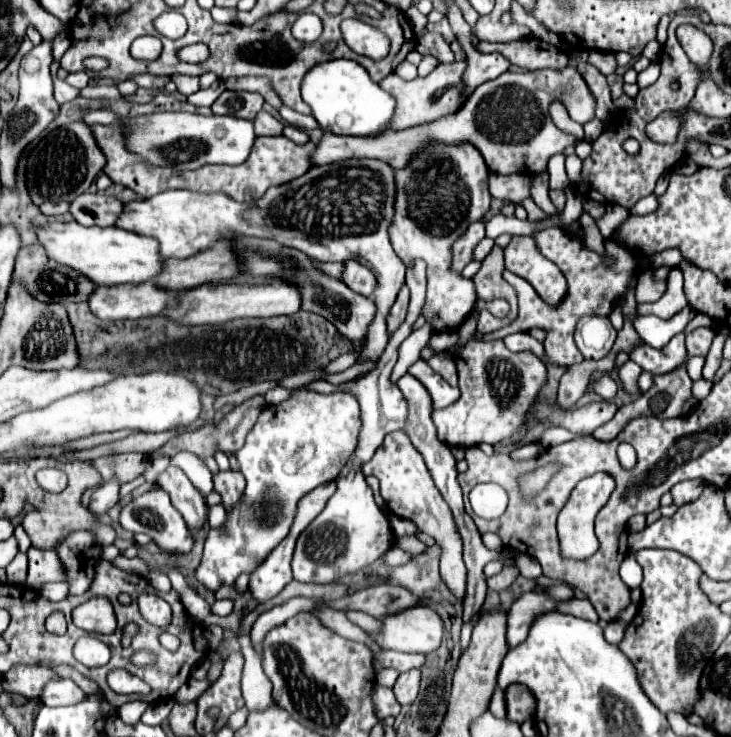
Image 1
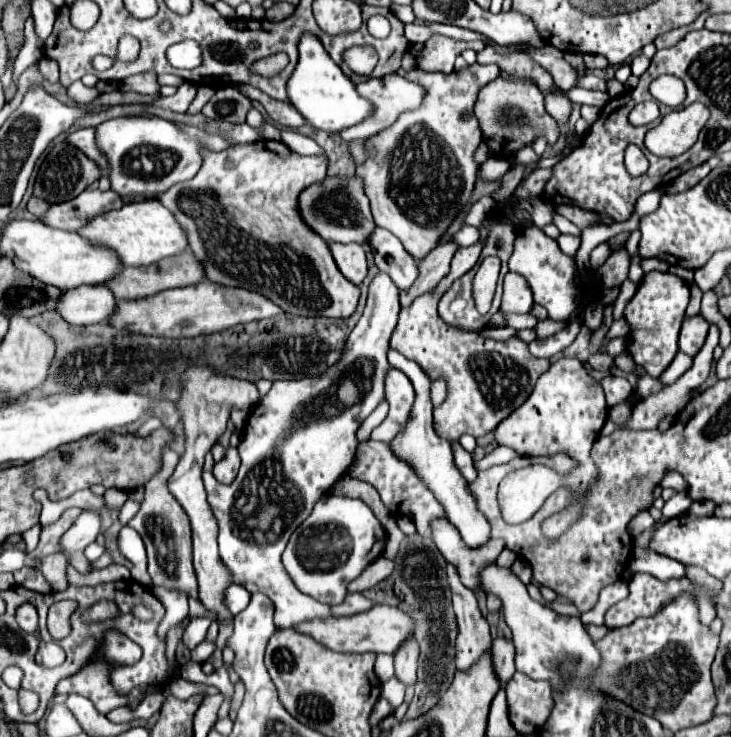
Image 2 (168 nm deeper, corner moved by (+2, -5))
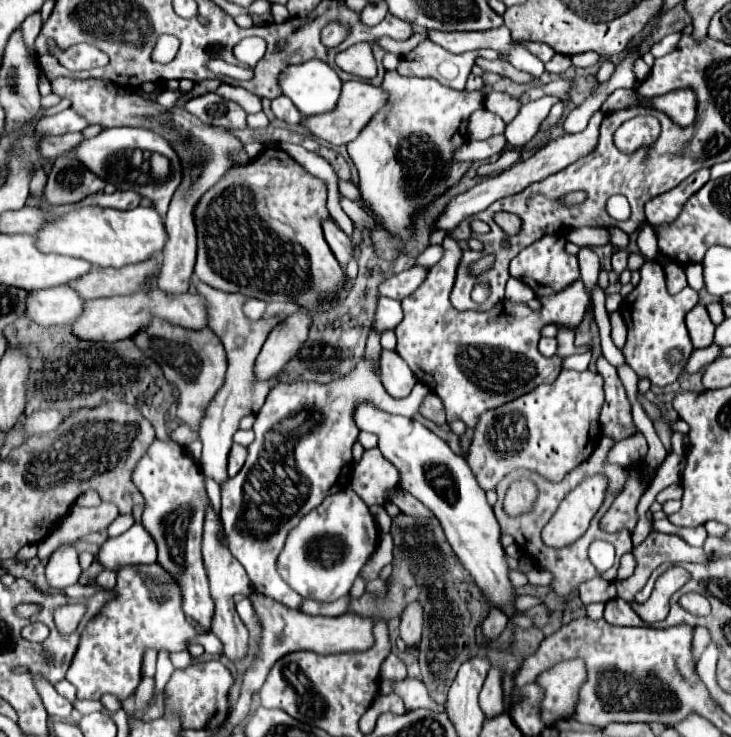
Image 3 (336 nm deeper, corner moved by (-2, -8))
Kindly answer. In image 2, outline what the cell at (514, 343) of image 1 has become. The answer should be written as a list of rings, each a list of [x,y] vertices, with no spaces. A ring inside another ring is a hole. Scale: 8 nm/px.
[[[572,322],[570,326],[566,326],[564,330],[560,330],[558,334],[554,334],[550,338],[532,340],[528,344],[528,350],[536,358],[550,358],[550,356],[566,350],[574,342],[574,338],[576,338],[578,332],[580,332],[580,322]]]

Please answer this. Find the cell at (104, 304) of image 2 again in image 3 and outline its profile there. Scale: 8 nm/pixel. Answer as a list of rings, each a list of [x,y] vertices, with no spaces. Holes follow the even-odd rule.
[[[58,285],[54,289],[36,289],[26,297],[26,313],[30,321],[50,327],[50,325],[68,325],[72,323],[84,307],[84,299],[80,299],[66,285]]]

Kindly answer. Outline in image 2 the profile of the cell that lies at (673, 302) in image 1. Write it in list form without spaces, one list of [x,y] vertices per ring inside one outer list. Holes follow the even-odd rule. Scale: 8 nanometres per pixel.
[[[648,272],[634,298],[624,310],[624,318],[634,328],[628,338],[628,352],[634,362],[646,370],[648,376],[658,378],[674,360],[678,352],[678,332],[690,300],[690,286],[670,272]]]

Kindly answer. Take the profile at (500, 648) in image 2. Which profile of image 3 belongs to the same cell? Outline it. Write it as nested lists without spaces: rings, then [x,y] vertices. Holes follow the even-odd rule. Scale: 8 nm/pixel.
[[[498,667],[490,669],[484,687],[480,691],[480,709],[484,711],[484,717],[496,717],[498,713],[504,711],[502,703],[502,671]]]

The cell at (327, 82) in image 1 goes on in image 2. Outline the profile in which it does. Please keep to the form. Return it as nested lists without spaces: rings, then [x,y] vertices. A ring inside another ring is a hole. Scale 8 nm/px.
[[[304,34],[300,38],[298,50],[300,50],[300,60],[288,80],[288,96],[292,106],[300,114],[308,114],[308,122],[316,130],[340,134],[342,130],[356,126],[374,114],[374,104],[358,94],[356,84],[340,70],[338,64],[332,62],[322,42],[314,34]]]

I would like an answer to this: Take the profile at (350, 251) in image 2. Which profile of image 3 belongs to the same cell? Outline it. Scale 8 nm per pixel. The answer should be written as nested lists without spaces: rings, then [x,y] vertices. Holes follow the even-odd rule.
[[[324,219],[322,221],[322,229],[324,229],[324,237],[326,237],[326,243],[330,245],[334,257],[340,261],[340,265],[346,269],[348,261],[354,257],[352,253],[352,241],[350,237],[336,225],[334,219]]]

